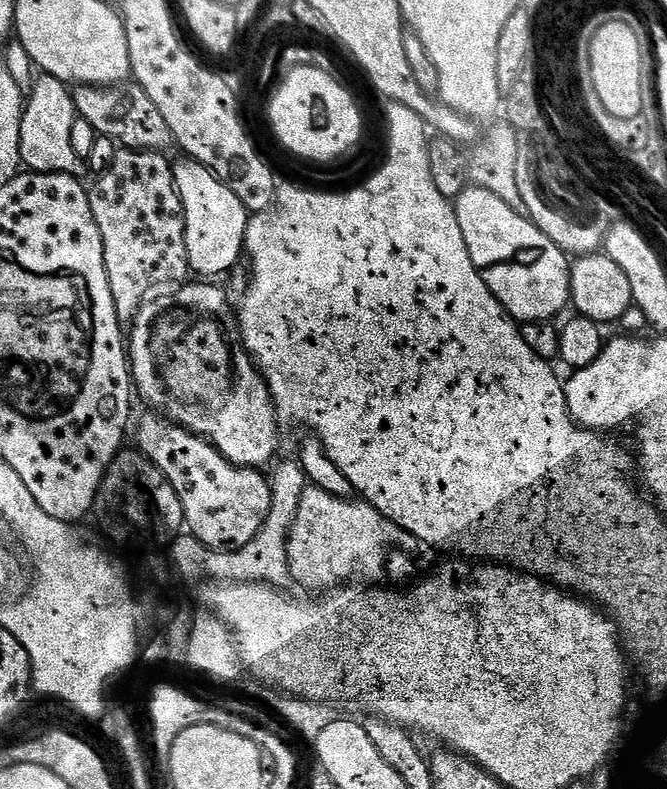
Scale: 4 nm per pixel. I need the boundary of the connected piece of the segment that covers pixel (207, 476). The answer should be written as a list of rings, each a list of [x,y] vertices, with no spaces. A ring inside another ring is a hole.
[[[148,414],[137,426],[136,444],[140,455],[145,456],[166,477],[170,486],[174,488],[174,494],[178,494],[187,531],[198,542],[213,548],[216,552],[233,552],[246,546],[246,542],[250,542],[250,538],[258,534],[269,510],[272,509],[272,489],[263,471],[236,467],[207,440],[187,432],[185,428],[173,424],[171,420],[159,414]]]

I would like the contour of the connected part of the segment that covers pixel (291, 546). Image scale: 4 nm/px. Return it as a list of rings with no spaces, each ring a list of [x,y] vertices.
[[[309,485],[303,490],[288,535],[286,570],[289,578],[312,594],[343,584],[374,584],[383,579],[387,555],[394,549],[414,556],[420,543],[363,499],[334,496]]]

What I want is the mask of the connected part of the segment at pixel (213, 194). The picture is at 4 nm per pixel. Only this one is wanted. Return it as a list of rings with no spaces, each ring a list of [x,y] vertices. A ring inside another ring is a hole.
[[[181,157],[173,161],[172,177],[183,208],[183,228],[186,239],[188,269],[204,280],[232,269],[241,260],[249,212],[228,186],[222,185],[208,168],[196,160]]]

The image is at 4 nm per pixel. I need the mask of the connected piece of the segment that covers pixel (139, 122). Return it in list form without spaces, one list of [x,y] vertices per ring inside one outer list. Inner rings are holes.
[[[135,83],[131,86],[109,86],[106,88],[80,86],[72,92],[72,101],[76,107],[77,117],[88,122],[95,130],[97,137],[104,139],[105,136],[106,139],[120,144],[116,146],[121,149],[164,154],[169,151],[168,147],[173,147],[172,131],[166,126],[166,118],[162,118],[158,106],[154,106],[154,102],[150,102],[150,98],[146,94],[146,90],[142,90],[142,86]]]

